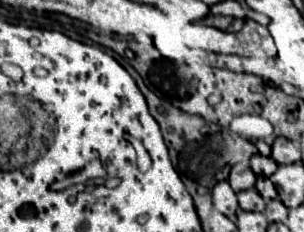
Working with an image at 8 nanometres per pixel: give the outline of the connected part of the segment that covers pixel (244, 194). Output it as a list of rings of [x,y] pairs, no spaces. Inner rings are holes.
[[[248,189],[238,193],[238,203],[244,211],[264,211],[264,199],[260,197],[258,191]]]

